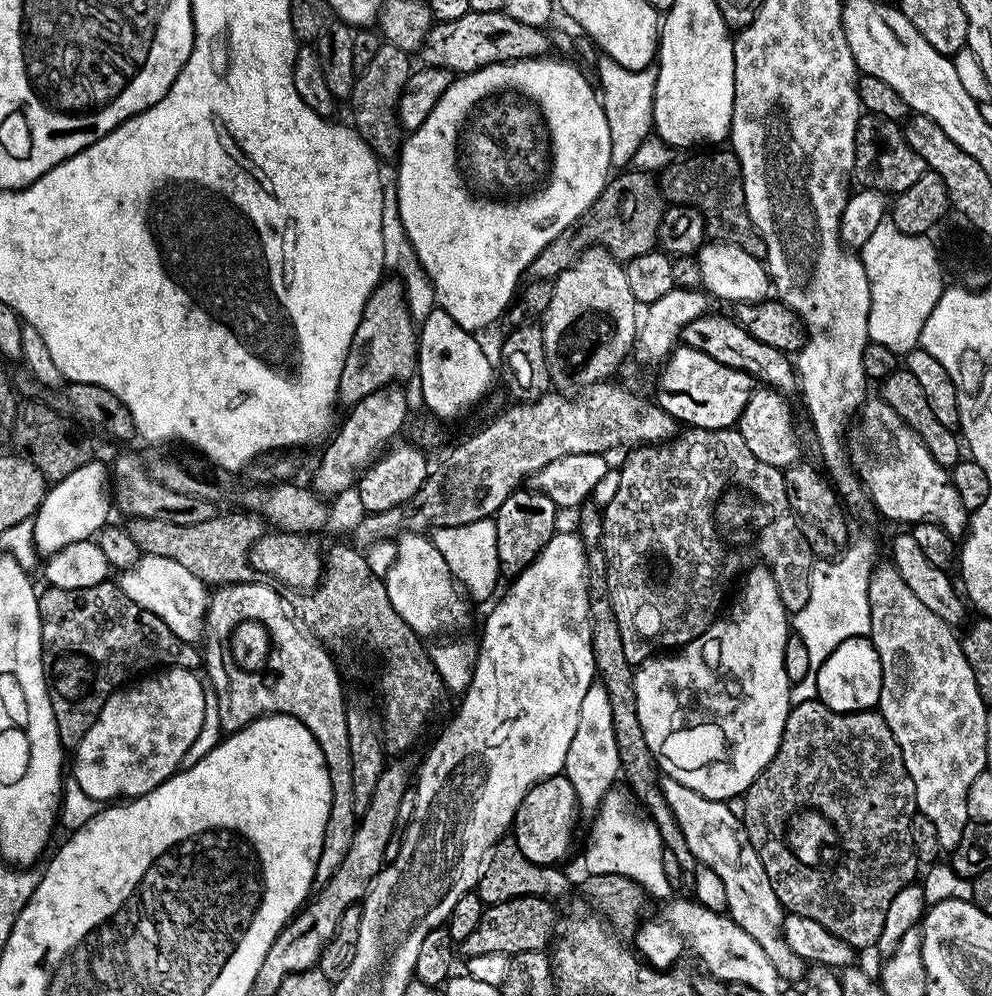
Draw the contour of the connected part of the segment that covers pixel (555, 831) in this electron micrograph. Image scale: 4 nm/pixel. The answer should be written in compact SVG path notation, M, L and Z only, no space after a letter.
M561 774L540 780L522 798L510 829L514 847L522 850L530 862L541 866L556 866L568 856L572 848L572 831L576 828L578 805L574 786L570 786L568 777Z

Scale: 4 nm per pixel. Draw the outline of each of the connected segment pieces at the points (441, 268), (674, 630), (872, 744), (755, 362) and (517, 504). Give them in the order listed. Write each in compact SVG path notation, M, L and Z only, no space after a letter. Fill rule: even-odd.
M548 59L507 60L505 64L488 64L484 68L457 75L442 98L438 98L426 120L411 129L409 136L412 137L409 140L407 137L401 143L398 153L400 165L396 168L394 183L402 226L415 248L420 267L432 281L436 304L443 312L450 314L458 326L473 334L503 317L517 295L520 275L523 277L527 273L530 262L534 262L539 252L554 238L558 238L558 234L562 234L564 225L572 223L575 217L582 215L595 202L610 179L610 126L606 126L604 106L593 81L591 84L574 65L564 60ZM500 92L508 96L506 128L502 120L504 96ZM462 120L478 124L476 134L484 138L484 148L504 152L504 146L510 146L510 150L516 154L516 160L520 160L520 168L524 168L524 164L556 164L556 172L552 172L552 184L548 184L545 192L522 196L511 202L497 202L492 198L477 198L475 195L464 196L464 188L460 188L460 176L456 176L456 168L452 168L450 141L454 136L460 136L458 132L466 130L466 124L460 124ZM520 120L524 120L522 145ZM528 124L532 124L532 132L528 132Z
M688 426L662 444L636 446L629 452L632 453L629 454L628 461L619 469L621 482L618 485L618 492L614 495L613 500L602 508L604 517L602 547L604 557L608 560L608 587L611 589L612 609L618 618L618 626L624 639L622 650L626 650L626 658L634 666L643 664L645 660L661 650L679 649L681 646L689 644L696 636L701 636L721 615L720 603L724 600L724 591L727 590L728 583L735 578L736 571L739 568L747 570L753 567L755 560L752 559L755 556L760 559L757 561L761 565L772 569L772 577L778 586L780 600L789 614L802 610L802 606L806 606L806 602L810 602L810 582L812 581L814 557L810 550L810 542L806 542L806 538L800 533L796 515L792 512L792 503L788 501L788 491L784 485L784 472L754 458L754 454L750 454L750 446L746 446L742 434L735 427L710 430L709 428Z
M811 699L801 704L799 701L789 711L782 730L782 742L774 758L762 770L762 778L753 783L754 792L766 792L764 788L770 788L770 782L774 784L772 788L778 788L776 792L784 788L782 792L786 792L786 800L792 800L792 812L796 806L800 806L800 810L802 806L822 810L822 816L818 818L832 834L822 840L816 850L812 850L804 844L804 840L812 842L812 816L794 816L788 824L778 824L778 846L798 850L790 850L790 870L766 870L766 878L770 878L774 894L791 915L818 922L818 926L830 930L830 934L842 938L842 942L850 942L854 949L871 949L882 932L886 910L890 910L894 894L917 879L918 861L916 847L912 844L912 817L918 812L914 782L906 770L902 750L879 711L835 712L820 699ZM812 854L814 864L818 862L818 872L816 868L806 866L812 864Z
M705 314L694 318L680 332L680 340L694 350L702 350L702 354L710 354L714 362L722 362L722 366L730 366L734 370L742 370L753 381L772 388L781 394L792 394L797 391L798 377L789 353L775 349L747 332L743 325L731 315L712 316Z
M524 486L519 490L512 492L502 506L498 506L495 514L496 533L498 534L498 562L500 563L501 573L505 577L515 578L519 572L529 568L538 558L538 554L550 542L550 538L556 535L558 525L556 525L556 514L558 507L546 496L545 493L533 490L531 487Z

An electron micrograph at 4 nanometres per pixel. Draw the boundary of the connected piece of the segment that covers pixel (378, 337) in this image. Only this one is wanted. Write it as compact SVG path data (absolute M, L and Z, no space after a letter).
M381 279L370 294L366 306L362 310L362 318L358 322L358 330L354 330L354 338L350 342L350 350L346 354L346 362L342 366L340 379L339 403L344 406L357 404L366 394L374 394L374 390L384 388L387 384L408 382L413 379L416 370L416 349L418 347L418 324L413 320L405 300L405 288L399 279Z

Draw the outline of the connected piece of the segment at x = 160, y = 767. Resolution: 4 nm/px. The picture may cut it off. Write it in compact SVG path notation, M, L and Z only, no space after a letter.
M175 667L156 672L137 684L129 683L117 688L102 706L90 730L86 730L82 742L76 745L76 761L73 764L71 761L70 772L90 798L101 802L120 802L125 798L145 796L169 780L183 765L186 750L190 750L194 738L198 738L198 730L202 730L202 714L206 710L206 701L202 699L205 681L196 677L191 667Z

